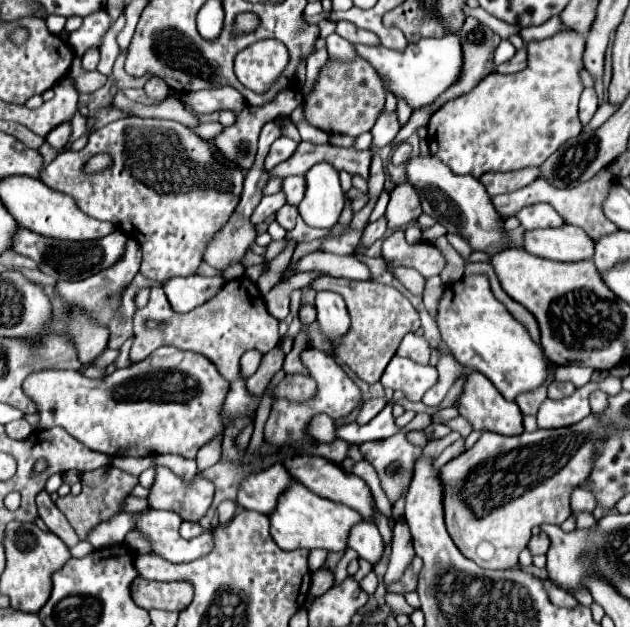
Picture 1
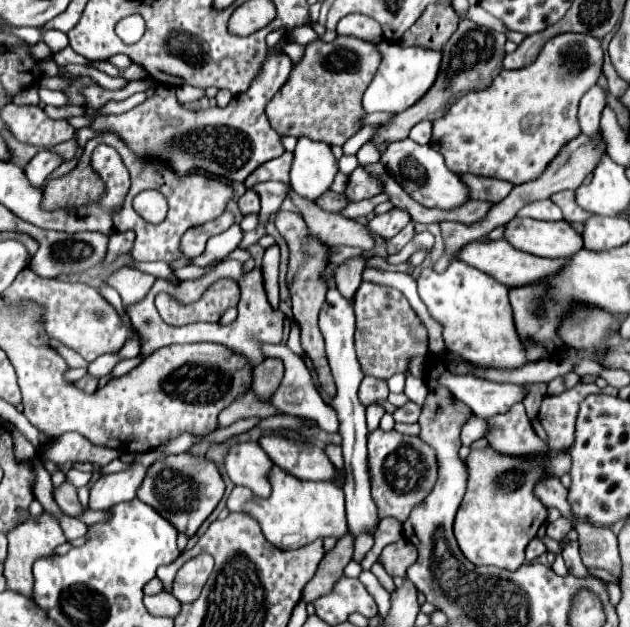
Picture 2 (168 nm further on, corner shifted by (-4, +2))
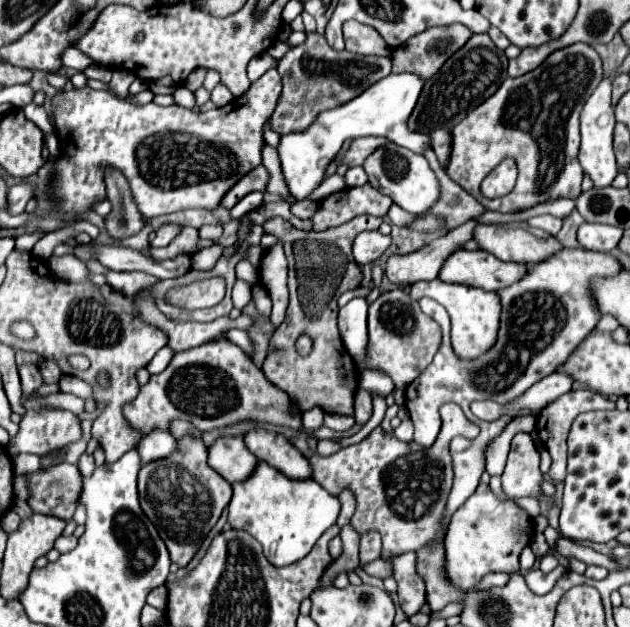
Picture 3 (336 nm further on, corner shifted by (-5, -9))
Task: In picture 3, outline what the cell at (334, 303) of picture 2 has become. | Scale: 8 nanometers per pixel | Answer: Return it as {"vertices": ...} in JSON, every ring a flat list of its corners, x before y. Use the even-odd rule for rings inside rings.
{"vertices":[[338,414,324,416,324,426,328,426,330,430,336,430,336,432,346,432,346,430,350,430,354,424,356,424,354,416,338,416]]}

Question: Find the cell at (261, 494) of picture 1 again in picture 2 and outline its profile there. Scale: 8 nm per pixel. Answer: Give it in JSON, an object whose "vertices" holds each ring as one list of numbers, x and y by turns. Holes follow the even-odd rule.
{"vertices":[[255,441,235,443,225,455,225,471,235,485,249,487,259,497,269,497,271,485,267,479,273,463]]}

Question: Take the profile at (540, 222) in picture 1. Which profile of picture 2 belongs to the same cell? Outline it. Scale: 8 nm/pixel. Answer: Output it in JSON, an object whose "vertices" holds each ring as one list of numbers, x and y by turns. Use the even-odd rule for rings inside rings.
{"vertices":[[551,199,529,203,517,215,519,217,531,217,531,219,543,219,543,221,559,221,559,219,563,219,561,209]]}

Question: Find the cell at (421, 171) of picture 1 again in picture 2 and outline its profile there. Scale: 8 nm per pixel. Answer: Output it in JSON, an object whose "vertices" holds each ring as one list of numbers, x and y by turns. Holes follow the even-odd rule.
{"vertices":[[401,139,389,143,387,149,381,153,381,163,389,169,389,175,421,205,425,207,439,207,439,209,453,209,469,201,469,189,459,179,459,175,451,173,445,167,441,153,437,153,431,145,417,145,411,139]]}

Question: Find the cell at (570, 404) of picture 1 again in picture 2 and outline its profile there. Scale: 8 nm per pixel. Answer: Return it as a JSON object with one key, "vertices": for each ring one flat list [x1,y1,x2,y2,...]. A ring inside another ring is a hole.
{"vertices":[[577,383,561,395,547,395,543,399,539,421,547,431,551,449,571,447,579,403,591,393,601,393,601,389,595,383]]}

